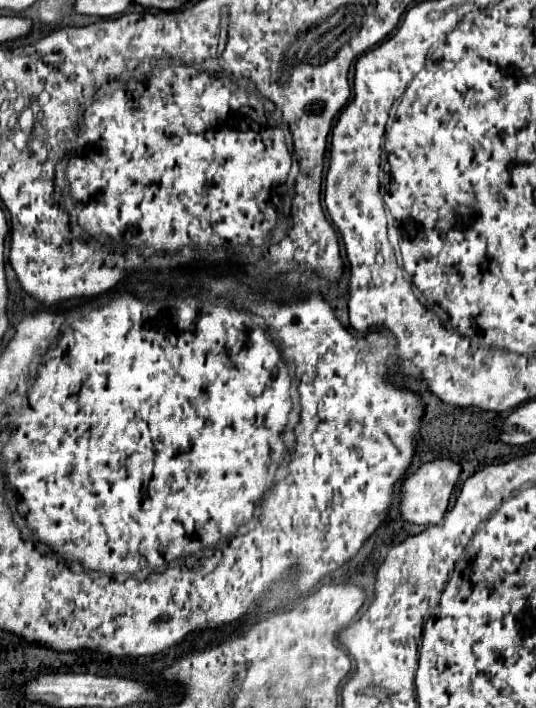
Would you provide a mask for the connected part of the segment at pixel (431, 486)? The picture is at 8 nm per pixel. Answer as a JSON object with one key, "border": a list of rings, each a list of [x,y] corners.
{"border":[[[436,459],[430,463],[424,463],[416,473],[412,473],[404,483],[402,483],[402,517],[410,523],[418,525],[436,525],[444,519],[444,513],[448,509],[450,495],[454,491],[454,485],[462,473],[460,463],[452,459]]]}

